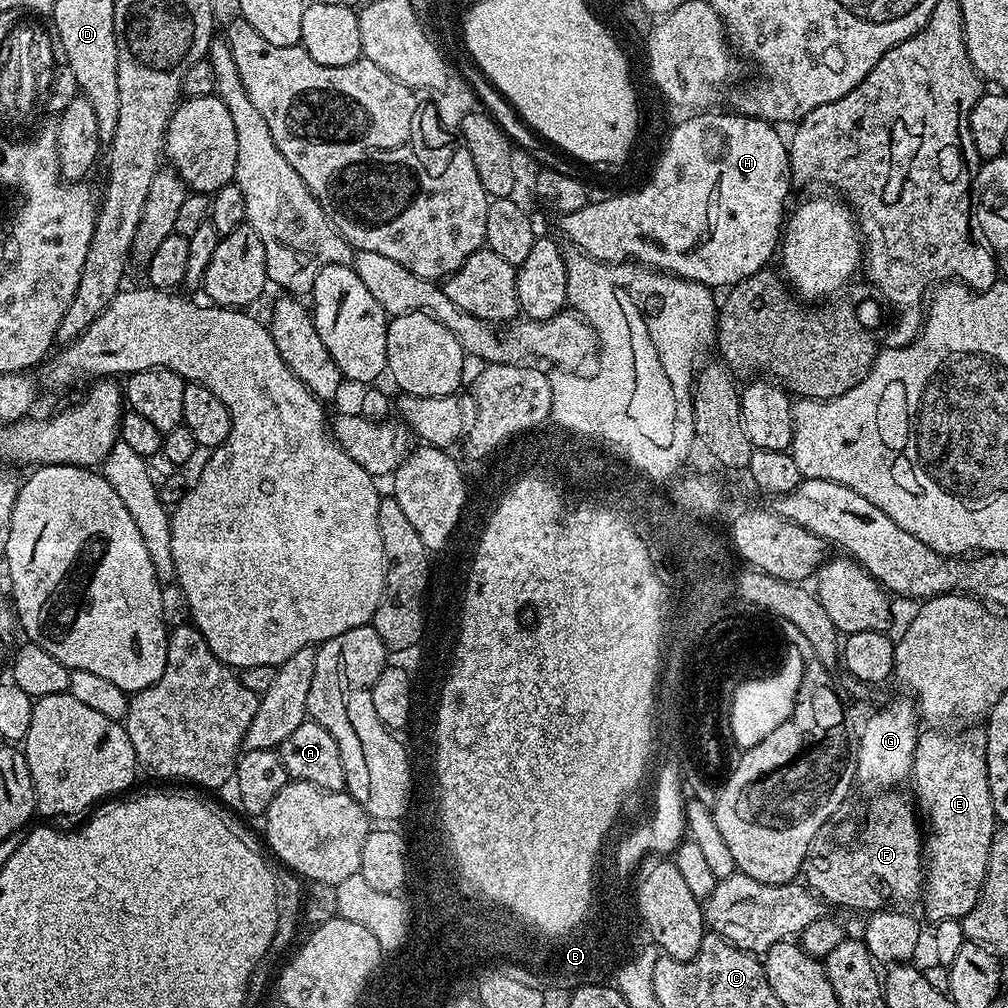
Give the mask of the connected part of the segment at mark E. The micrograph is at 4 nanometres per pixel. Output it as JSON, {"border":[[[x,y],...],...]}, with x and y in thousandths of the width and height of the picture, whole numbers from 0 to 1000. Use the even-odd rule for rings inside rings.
{"border":[[[964,720],[959,724],[953,725],[956,726],[953,730],[940,730],[944,728],[938,728],[933,724],[917,724],[910,729],[909,732],[909,743],[907,744],[907,756],[905,757],[905,769],[903,771],[904,777],[909,777],[909,790],[913,793],[913,798],[917,801],[917,810],[921,813],[921,821],[919,817],[919,868],[916,875],[916,885],[915,885],[915,894],[917,893],[917,905],[919,908],[925,912],[925,915],[932,915],[934,913],[952,913],[955,911],[959,905],[964,902],[968,896],[970,895],[970,891],[972,890],[972,883],[976,879],[976,872],[978,871],[978,867],[980,866],[980,848],[982,847],[982,839],[984,838],[984,831],[988,826],[990,820],[990,814],[988,813],[988,809],[986,808],[986,796],[982,792],[982,776],[980,775],[980,757],[978,756],[978,736],[980,735],[977,723],[972,720]]]}

